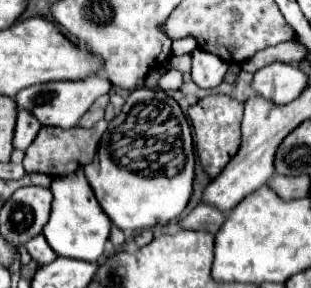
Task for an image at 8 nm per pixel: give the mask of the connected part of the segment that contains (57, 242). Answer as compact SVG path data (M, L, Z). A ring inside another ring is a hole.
M79 169L77 173L69 175L69 177L53 179L51 193L53 193L53 209L51 209L49 221L43 229L43 235L49 243L49 247L61 257L95 263L103 255L103 247L109 237L111 221L103 213L97 199L93 197L93 191L91 191L83 171Z

